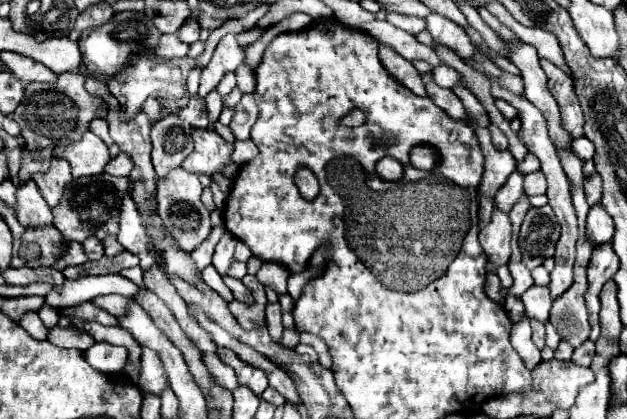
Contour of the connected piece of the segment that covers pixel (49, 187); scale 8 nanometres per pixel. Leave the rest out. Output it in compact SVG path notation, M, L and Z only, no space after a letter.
M52 159L50 169L46 173L36 173L36 177L32 179L42 191L42 197L46 199L46 203L50 207L56 207L60 203L60 197L64 195L64 189L68 189L68 185L72 183L70 165L64 159Z

